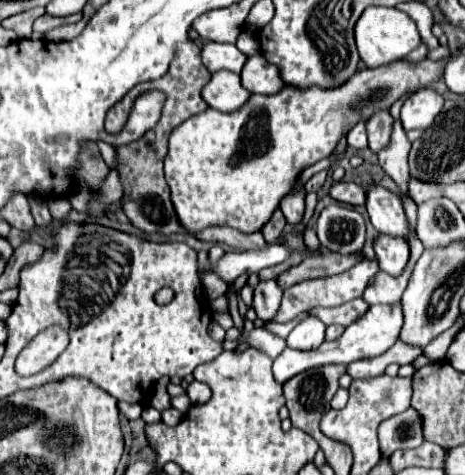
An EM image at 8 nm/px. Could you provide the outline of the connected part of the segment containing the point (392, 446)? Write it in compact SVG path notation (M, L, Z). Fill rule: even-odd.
M408 407L402 415L394 415L380 423L378 427L378 439L380 439L380 451L382 455L392 455L398 449L412 449L420 447L424 443L422 433L422 415Z

